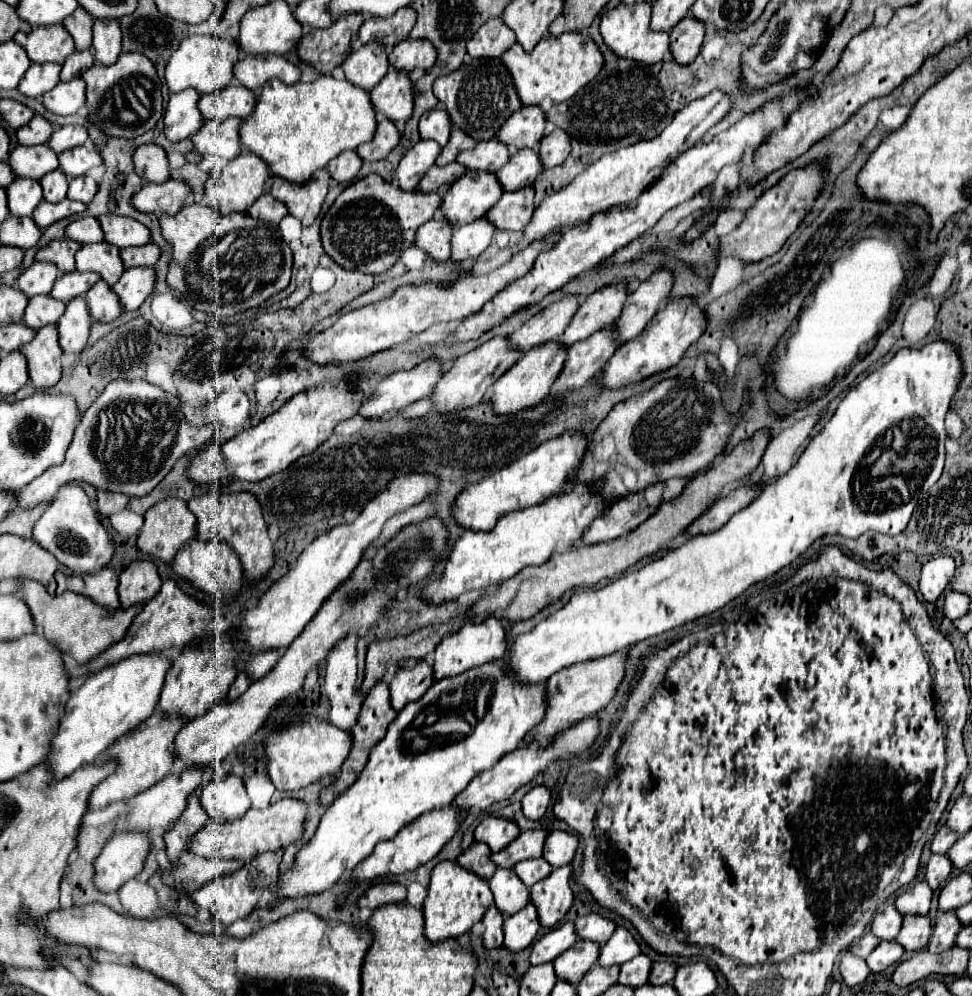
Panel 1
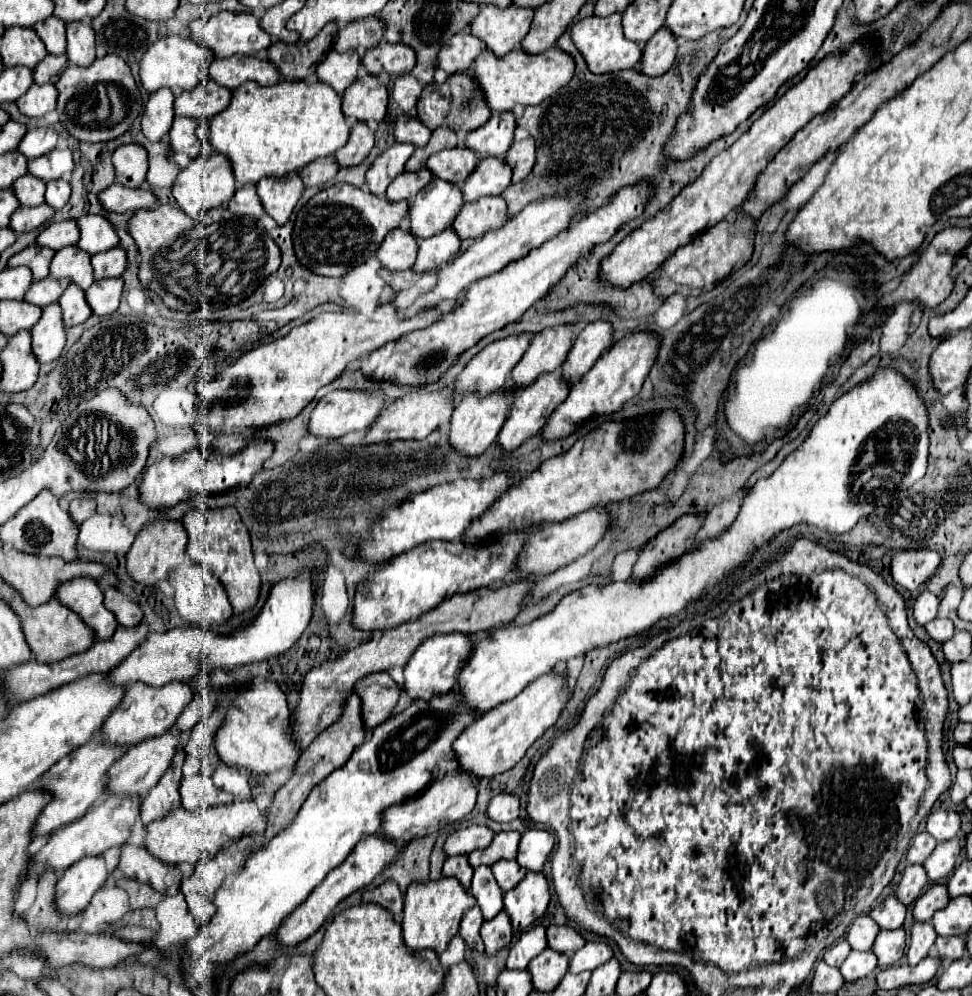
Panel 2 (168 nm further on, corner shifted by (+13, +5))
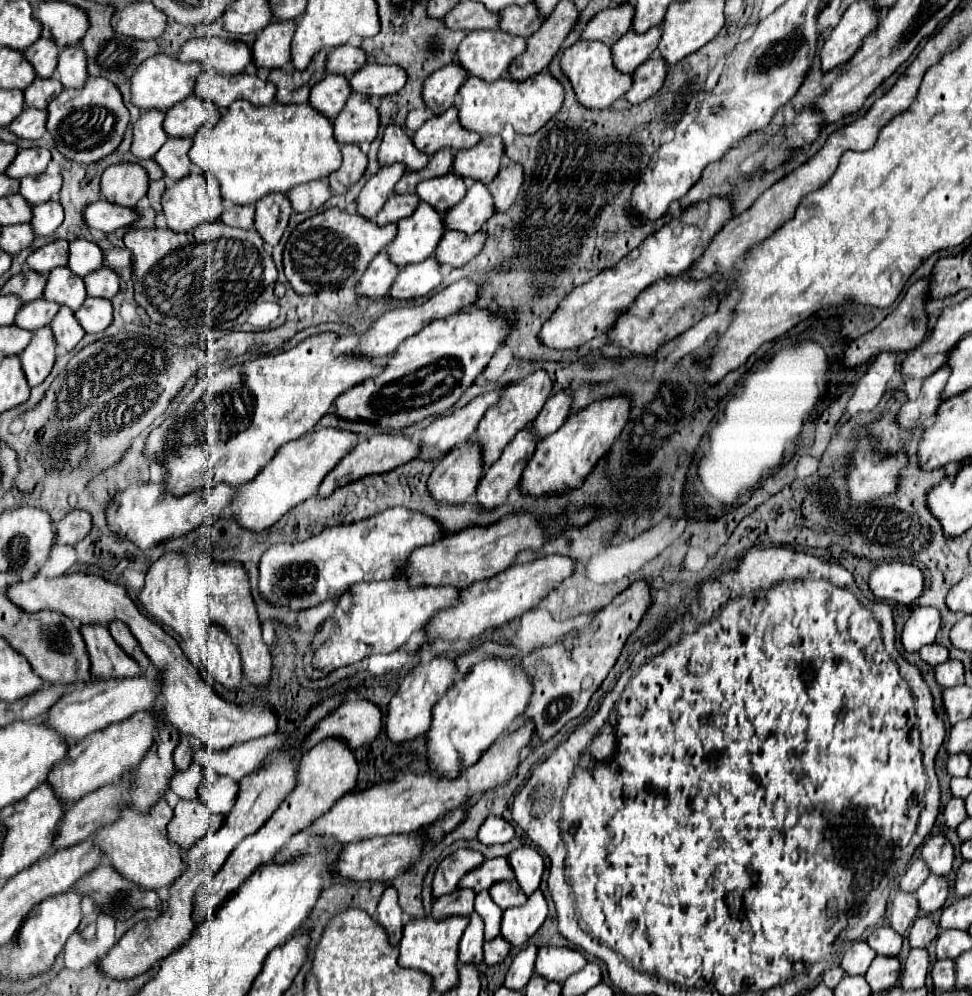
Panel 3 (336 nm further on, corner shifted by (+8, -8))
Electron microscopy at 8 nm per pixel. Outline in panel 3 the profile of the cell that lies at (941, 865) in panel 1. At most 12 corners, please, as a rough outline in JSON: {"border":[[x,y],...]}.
{"border":[[898,892],[892,902],[890,926],[906,934],[918,916],[912,892]]}

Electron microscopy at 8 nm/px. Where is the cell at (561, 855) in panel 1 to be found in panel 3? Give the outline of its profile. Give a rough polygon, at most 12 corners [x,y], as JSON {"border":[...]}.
{"border":[[530,846],[514,850],[510,866],[530,896],[542,880],[544,860]]}

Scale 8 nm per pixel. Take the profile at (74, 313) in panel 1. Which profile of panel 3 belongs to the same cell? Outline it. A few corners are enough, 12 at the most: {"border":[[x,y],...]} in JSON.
{"border":[[50,326],[34,332],[20,354],[30,386],[38,386],[56,362]]}

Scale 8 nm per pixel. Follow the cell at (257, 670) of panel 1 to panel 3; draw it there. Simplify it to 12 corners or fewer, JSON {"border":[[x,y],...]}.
{"border":[[192,762],[170,782],[178,798],[196,798],[202,766]]}

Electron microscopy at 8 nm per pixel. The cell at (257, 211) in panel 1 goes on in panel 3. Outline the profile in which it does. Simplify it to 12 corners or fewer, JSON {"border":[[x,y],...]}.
{"border":[[230,206],[220,216],[228,226],[254,230],[254,206]]}

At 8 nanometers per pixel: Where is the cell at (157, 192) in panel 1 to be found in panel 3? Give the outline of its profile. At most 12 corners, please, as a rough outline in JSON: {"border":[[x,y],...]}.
{"border":[[104,198],[86,206],[90,228],[112,232],[140,218],[138,210]]}

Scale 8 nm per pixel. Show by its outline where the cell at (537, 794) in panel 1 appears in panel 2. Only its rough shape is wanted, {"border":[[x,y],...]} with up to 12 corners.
{"border":[[495,795],[487,817],[509,823],[519,817],[515,795]]}

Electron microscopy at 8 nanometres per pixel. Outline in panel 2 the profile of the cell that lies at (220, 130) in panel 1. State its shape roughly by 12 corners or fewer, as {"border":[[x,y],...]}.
{"border":[[175,119],[169,131],[173,153],[195,159],[201,141],[195,119]]}

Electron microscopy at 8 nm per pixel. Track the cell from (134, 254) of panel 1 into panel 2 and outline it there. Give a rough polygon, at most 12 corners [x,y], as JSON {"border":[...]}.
{"border":[[121,247],[91,257],[95,279],[121,277],[127,257]]}

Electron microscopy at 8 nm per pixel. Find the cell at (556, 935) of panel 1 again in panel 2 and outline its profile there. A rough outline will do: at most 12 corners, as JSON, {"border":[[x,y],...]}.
{"border":[[529,927],[511,945],[505,967],[527,969],[547,947],[545,927]]}

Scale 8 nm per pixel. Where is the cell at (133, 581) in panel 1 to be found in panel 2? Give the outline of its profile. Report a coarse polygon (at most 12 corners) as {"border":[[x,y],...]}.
{"border":[[105,589],[105,607],[123,627],[137,627],[143,611],[123,591]]}

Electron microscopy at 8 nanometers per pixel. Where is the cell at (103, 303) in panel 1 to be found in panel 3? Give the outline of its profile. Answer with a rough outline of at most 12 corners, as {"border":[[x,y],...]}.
{"border":[[62,306],[50,324],[56,344],[72,350],[84,328],[76,314]]}

